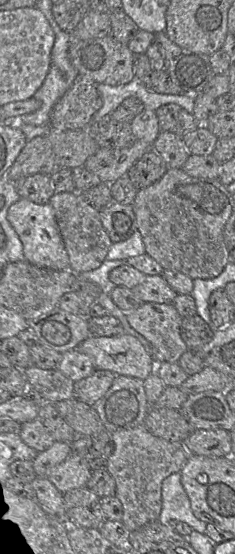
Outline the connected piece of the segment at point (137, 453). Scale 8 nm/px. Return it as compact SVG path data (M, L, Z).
M144 425L126 430L117 430L111 432L110 435L114 443L114 449L106 459L105 468L114 479L115 496L122 504L123 517L121 522L132 532L149 523L159 521L162 510L162 483L170 475L181 472L190 454L183 442L160 439L152 435Z

